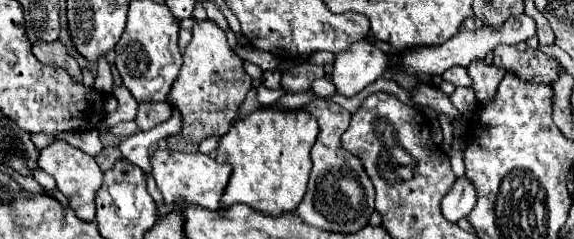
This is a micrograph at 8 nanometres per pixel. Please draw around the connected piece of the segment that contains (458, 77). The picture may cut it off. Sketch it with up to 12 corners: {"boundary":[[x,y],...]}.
{"boundary":[[452,67],[442,79],[456,87],[472,87],[466,67]]}

